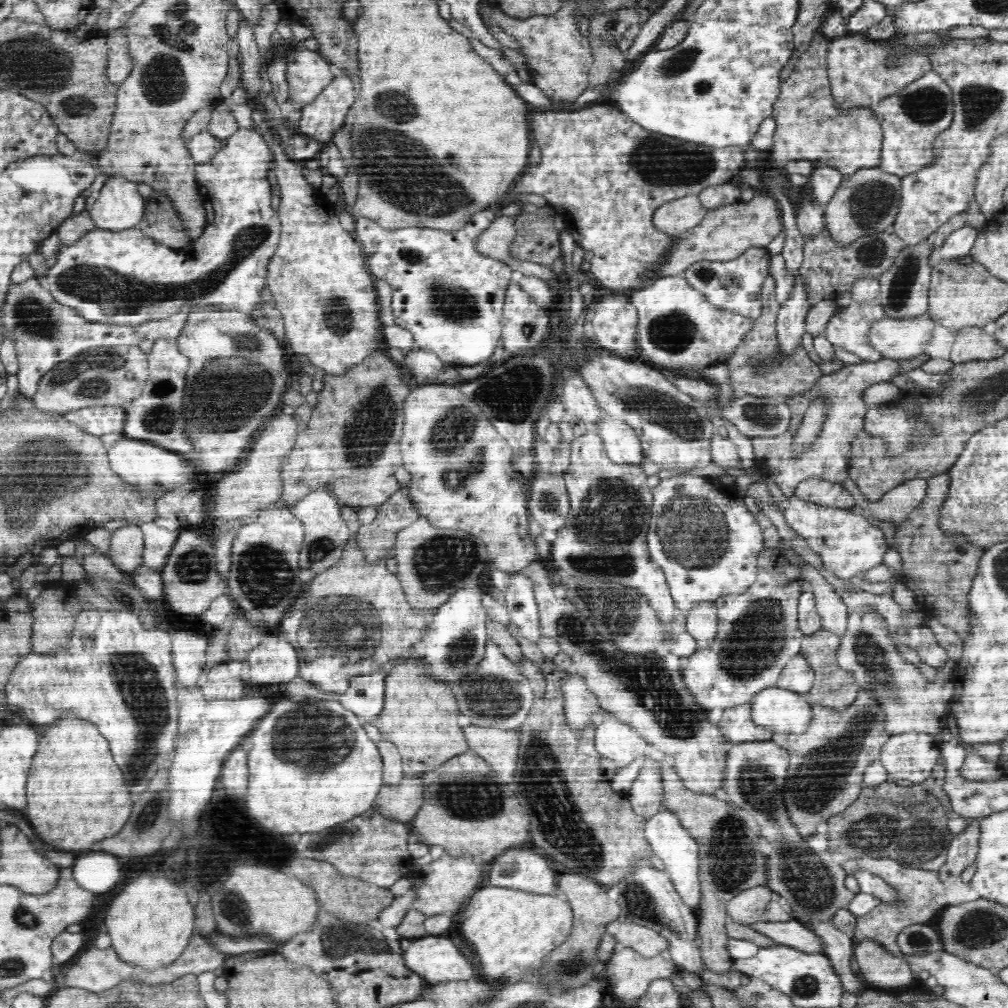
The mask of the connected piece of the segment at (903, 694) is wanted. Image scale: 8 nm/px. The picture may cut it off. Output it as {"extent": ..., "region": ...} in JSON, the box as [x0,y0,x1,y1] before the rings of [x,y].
{"extent":[837,606,954,736],"region":[[[860,606],[850,611],[846,632],[841,636],[837,661],[852,672],[859,689],[866,689],[883,709],[884,730],[891,736],[904,732],[924,732],[932,736],[946,728],[946,707],[954,694],[951,681],[929,682],[920,668],[904,660],[898,653],[884,617],[884,607]]]}

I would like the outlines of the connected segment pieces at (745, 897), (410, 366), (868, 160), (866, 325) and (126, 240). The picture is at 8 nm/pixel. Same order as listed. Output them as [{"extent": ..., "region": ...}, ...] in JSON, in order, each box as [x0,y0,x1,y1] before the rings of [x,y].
[{"extent":[727,885,774,925],"region":[[[766,885],[744,890],[727,902],[727,915],[742,925],[754,924],[764,914],[772,896],[774,892]]]},{"extent":[404,348,447,382],"region":[[[416,348],[405,355],[404,366],[412,373],[415,382],[428,382],[438,380],[446,371],[447,363],[433,352]]]},{"extent":[767,31,883,188],"region":[[[820,31],[815,32],[810,46],[800,56],[788,79],[781,84],[781,93],[773,104],[771,116],[776,121],[776,134],[773,136],[772,154],[767,154],[767,157],[772,158],[774,166],[782,172],[778,176],[778,185],[782,185],[784,188],[788,186],[788,180],[784,178],[782,168],[790,160],[820,160],[820,163],[834,167],[846,177],[854,174],[860,168],[876,166],[880,168],[883,140],[881,122],[868,106],[851,107],[850,111],[845,112],[836,105],[836,100],[832,100],[833,93],[829,83],[827,65],[828,42],[829,39],[824,37]]]},{"extent":[825,300,885,362],"region":[[[879,300],[868,303],[852,301],[851,305],[847,308],[838,307],[836,314],[830,318],[826,325],[825,337],[834,347],[840,347],[848,352],[852,352],[859,356],[861,360],[864,360],[864,362],[879,362],[883,356],[877,350],[874,350],[873,346],[867,344],[867,342],[873,322],[882,320],[885,317],[884,309],[882,309]]]},{"extent":[39,128,281,325],"region":[[[238,128],[234,134],[227,138],[226,145],[218,154],[215,154],[208,162],[198,163],[195,166],[198,192],[202,199],[202,205],[206,209],[206,227],[198,241],[192,241],[190,247],[172,249],[161,243],[156,243],[152,238],[145,236],[139,226],[134,226],[122,232],[114,232],[96,228],[88,231],[82,239],[68,247],[63,247],[57,254],[57,262],[39,278],[40,284],[54,296],[54,299],[65,306],[76,309],[86,320],[90,322],[104,322],[114,325],[140,325],[150,320],[162,320],[176,314],[180,309],[197,309],[199,306],[216,306],[216,309],[240,311],[243,313],[252,312],[255,307],[262,305],[260,292],[266,288],[266,272],[268,263],[274,257],[278,249],[281,226],[277,210],[271,205],[271,186],[266,178],[267,171],[273,166],[273,154],[265,141],[261,131]]]}]

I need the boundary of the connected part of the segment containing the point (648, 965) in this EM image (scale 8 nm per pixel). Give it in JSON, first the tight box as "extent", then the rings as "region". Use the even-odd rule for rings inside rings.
{"extent":[609,947,677,1004],"region":[[[618,947],[609,955],[609,958],[613,963],[613,976],[615,978],[609,998],[612,1000],[612,996],[614,996],[616,1004],[630,1004],[636,1001],[637,998],[646,994],[652,981],[656,981],[659,978],[668,979],[677,970],[675,962],[665,953],[646,958],[632,948]]]}

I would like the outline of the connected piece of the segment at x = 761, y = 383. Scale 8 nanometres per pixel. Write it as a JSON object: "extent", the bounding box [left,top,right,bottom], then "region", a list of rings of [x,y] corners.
{"extent":[727,274,822,398],"region":[[[768,274],[762,284],[760,300],[762,313],[754,319],[754,326],[744,336],[742,342],[734,354],[727,359],[728,381],[734,387],[736,394],[754,395],[757,397],[773,397],[777,395],[783,398],[791,398],[792,395],[802,394],[804,390],[810,390],[814,382],[822,378],[820,366],[816,365],[802,346],[792,354],[781,354],[777,341],[777,316],[781,305],[775,298],[776,280]]]}

